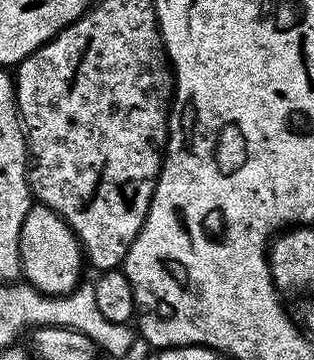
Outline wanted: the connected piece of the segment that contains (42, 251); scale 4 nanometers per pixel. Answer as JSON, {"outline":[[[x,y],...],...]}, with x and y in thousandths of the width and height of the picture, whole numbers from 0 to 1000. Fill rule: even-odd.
{"outline":[[[124,561],[105,564],[64,642],[64,753],[73,775],[153,822],[207,822],[258,786],[255,742],[271,742],[271,733],[255,664],[229,647],[229,631],[172,583]]]}

